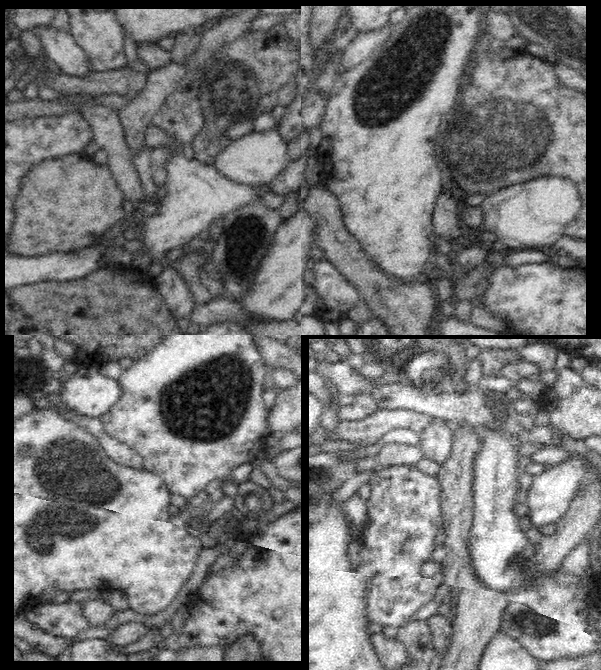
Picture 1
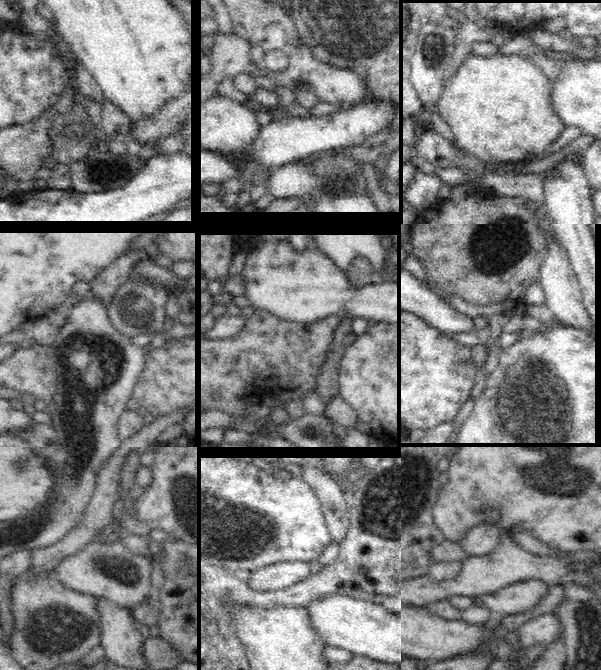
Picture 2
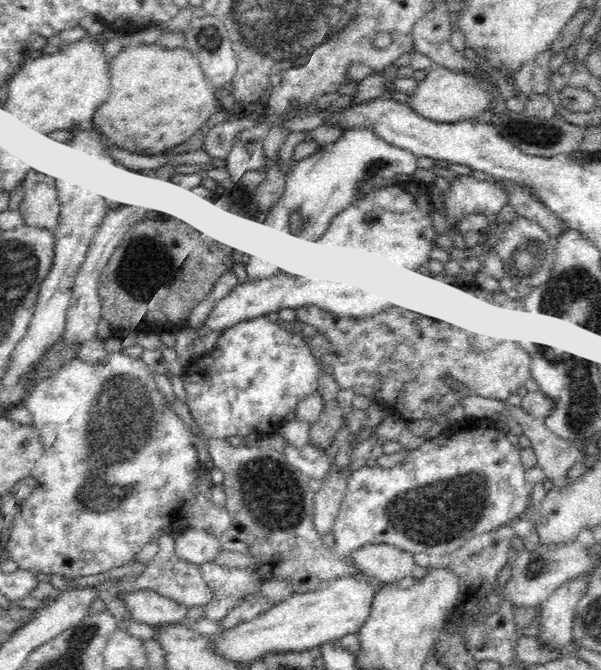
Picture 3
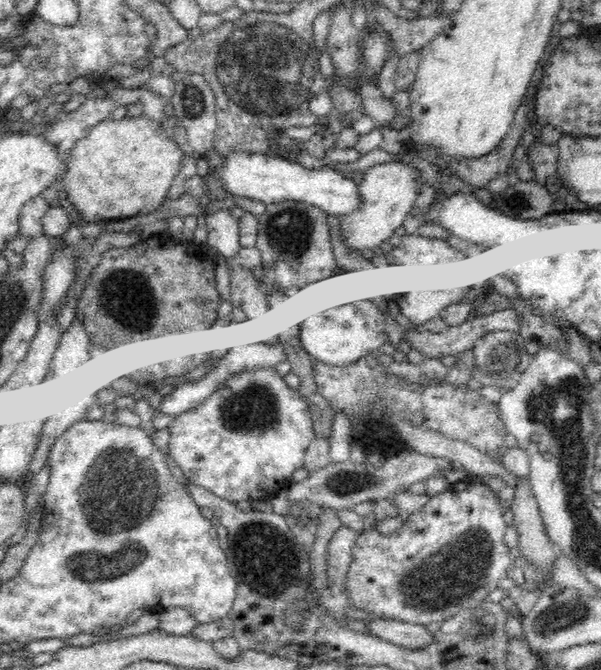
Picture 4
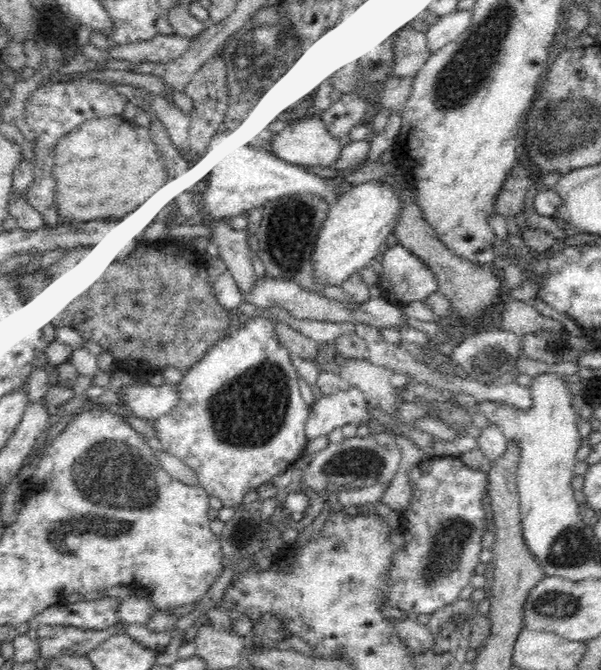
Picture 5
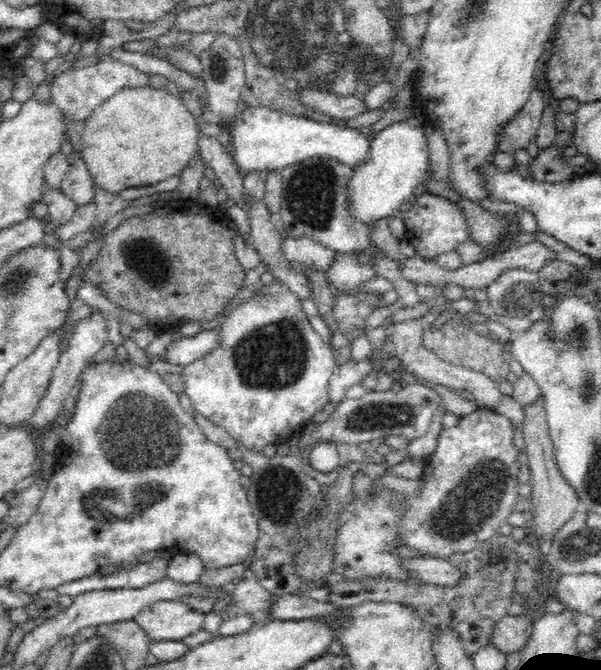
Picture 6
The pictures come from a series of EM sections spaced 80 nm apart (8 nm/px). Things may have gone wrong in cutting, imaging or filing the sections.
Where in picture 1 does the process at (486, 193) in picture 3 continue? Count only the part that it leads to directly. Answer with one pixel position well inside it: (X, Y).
(335, 292)

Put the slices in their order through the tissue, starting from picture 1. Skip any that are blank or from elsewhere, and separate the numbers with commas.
1, 5, 6, 4, 2, 3

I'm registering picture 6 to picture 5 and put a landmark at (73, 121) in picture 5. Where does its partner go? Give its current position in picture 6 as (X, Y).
(101, 100)

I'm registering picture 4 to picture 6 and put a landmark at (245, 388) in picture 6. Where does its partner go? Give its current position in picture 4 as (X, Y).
(227, 440)

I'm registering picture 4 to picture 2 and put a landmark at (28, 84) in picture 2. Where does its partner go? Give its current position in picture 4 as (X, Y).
(582, 100)

